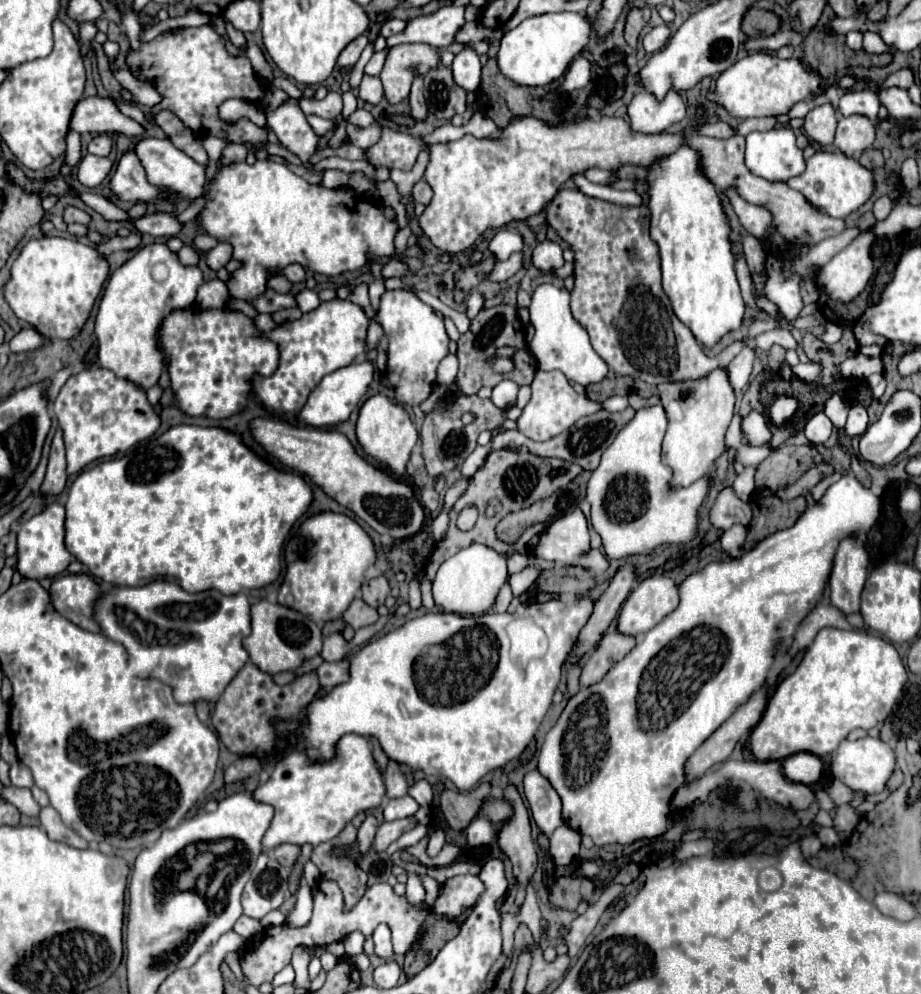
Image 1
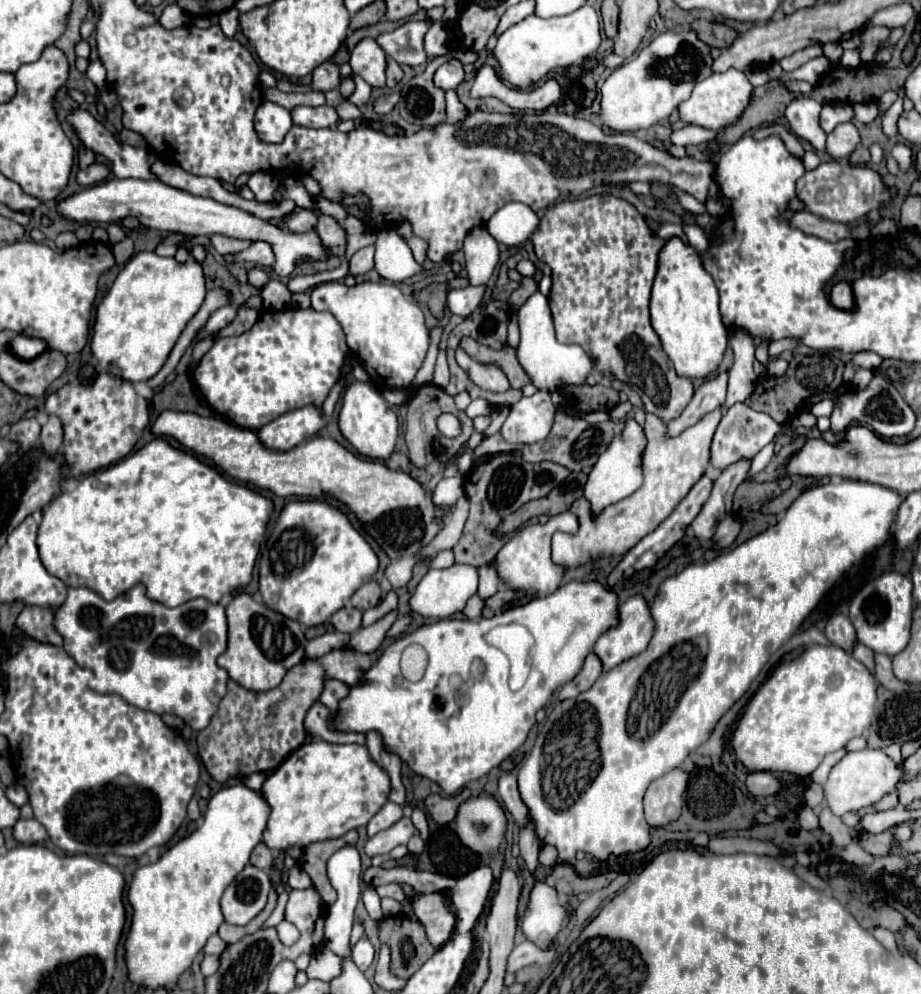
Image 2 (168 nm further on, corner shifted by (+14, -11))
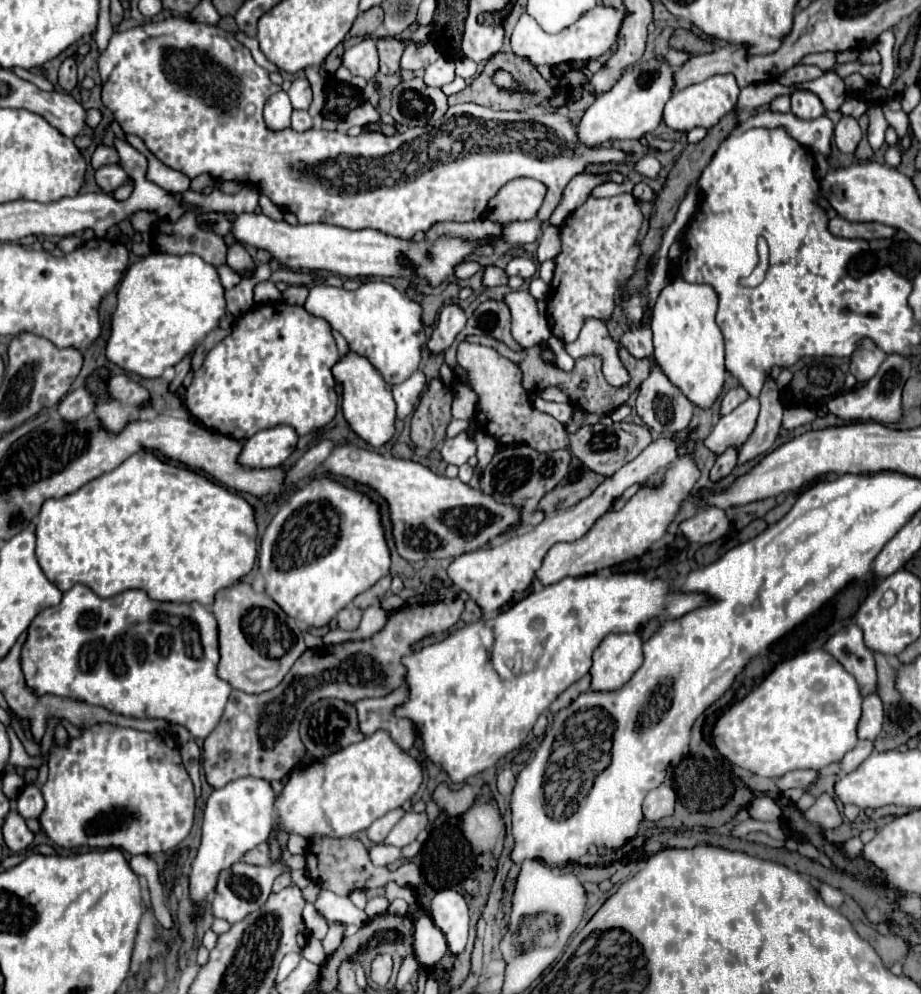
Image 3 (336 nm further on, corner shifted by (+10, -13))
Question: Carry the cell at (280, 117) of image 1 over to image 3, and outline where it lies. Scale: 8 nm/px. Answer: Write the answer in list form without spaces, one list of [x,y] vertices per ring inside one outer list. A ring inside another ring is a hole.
[[[284,91],[274,93],[264,107],[264,121],[270,131],[284,131],[290,127],[290,115],[292,115],[292,105],[290,99]]]

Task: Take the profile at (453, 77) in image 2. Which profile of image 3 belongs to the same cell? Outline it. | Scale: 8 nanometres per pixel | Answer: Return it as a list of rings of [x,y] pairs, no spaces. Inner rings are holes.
[[[440,57],[436,63],[432,63],[432,65],[426,69],[424,81],[426,81],[426,85],[430,85],[430,87],[444,87],[446,83],[454,81],[454,77],[456,77],[454,61]]]

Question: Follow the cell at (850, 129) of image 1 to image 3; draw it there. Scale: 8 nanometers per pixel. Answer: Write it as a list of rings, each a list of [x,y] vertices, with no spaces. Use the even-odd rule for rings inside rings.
[[[842,117],[834,129],[834,143],[842,153],[854,153],[860,143],[862,131],[854,117]]]

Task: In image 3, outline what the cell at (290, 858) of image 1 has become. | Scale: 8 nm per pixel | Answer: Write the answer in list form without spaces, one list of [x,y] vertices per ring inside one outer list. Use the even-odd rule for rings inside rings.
[[[262,843],[254,849],[250,849],[250,853],[246,853],[242,857],[244,863],[250,863],[250,865],[268,865],[270,863],[270,849],[268,849],[268,843]]]

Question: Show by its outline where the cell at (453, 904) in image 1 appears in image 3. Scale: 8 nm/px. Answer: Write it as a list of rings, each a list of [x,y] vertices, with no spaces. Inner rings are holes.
[[[424,907],[420,909],[420,915],[416,919],[414,937],[416,937],[416,941],[414,941],[416,959],[424,967],[434,967],[448,953],[444,933],[434,925],[430,911]]]

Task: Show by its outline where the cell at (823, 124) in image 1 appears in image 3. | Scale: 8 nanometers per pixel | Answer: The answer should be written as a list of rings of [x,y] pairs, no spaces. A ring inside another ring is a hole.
[[[810,91],[792,93],[790,99],[792,99],[792,113],[798,119],[816,119],[816,117],[820,117],[826,111],[822,101]]]

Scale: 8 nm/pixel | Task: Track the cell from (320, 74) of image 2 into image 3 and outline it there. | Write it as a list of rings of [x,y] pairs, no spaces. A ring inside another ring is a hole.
[[[304,77],[296,79],[288,91],[288,97],[290,97],[294,109],[308,109],[310,101],[312,101],[312,87],[310,87],[308,79],[304,79]]]

